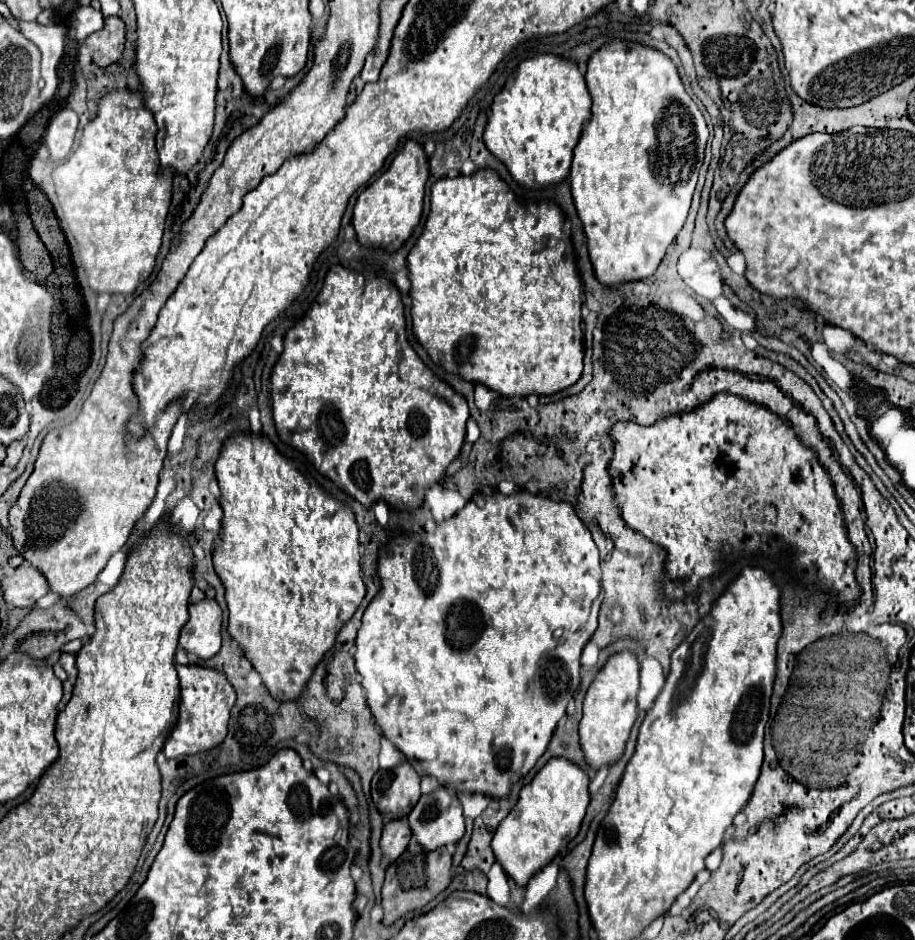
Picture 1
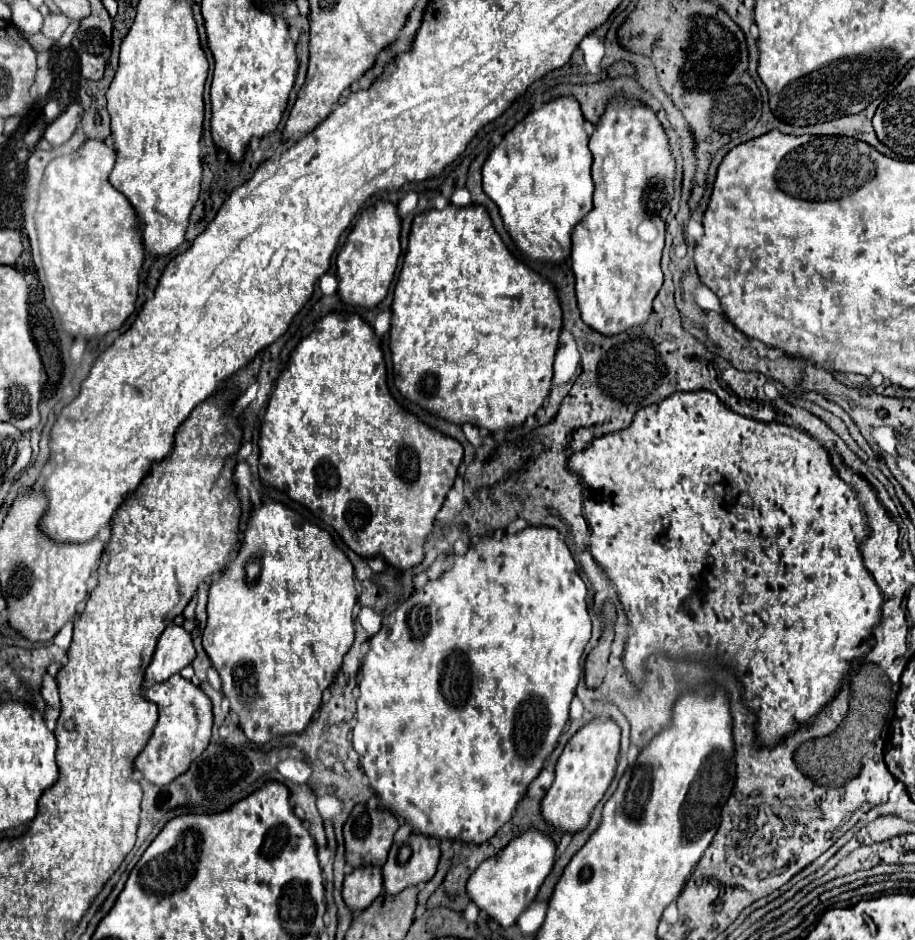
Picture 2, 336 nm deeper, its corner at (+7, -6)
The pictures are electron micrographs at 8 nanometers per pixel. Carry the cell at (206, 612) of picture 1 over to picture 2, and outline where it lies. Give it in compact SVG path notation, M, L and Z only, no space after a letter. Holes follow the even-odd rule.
M170 624L154 650L152 662L146 668L144 674L144 684L158 684L158 682L166 682L172 674L180 672L182 668L186 668L188 664L192 664L196 652L192 646L192 638L190 634L176 624Z

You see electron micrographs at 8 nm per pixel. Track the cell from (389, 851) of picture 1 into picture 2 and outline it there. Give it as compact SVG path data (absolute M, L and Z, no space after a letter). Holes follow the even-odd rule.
M368 868L368 872L350 872L342 884L344 904L352 912L362 912L368 908L382 892L380 868Z

